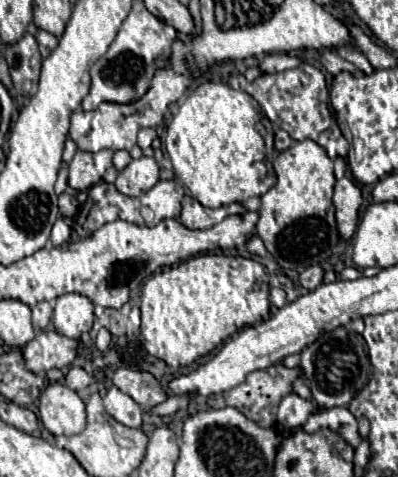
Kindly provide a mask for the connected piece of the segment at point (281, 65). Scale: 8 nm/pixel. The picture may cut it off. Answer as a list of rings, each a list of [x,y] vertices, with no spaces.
[[[266,54],[264,60],[260,62],[260,70],[274,74],[274,72],[296,68],[298,64],[302,64],[302,60],[298,56],[290,56],[290,54]]]

